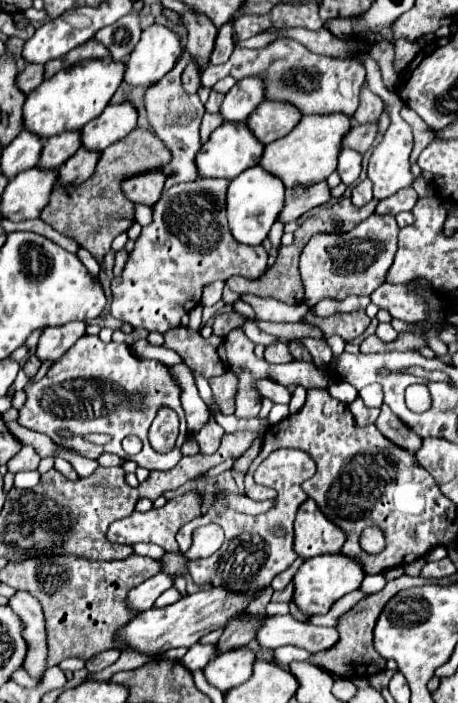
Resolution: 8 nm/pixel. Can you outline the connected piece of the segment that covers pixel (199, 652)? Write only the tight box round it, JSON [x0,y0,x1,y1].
[180,644,214,668]

